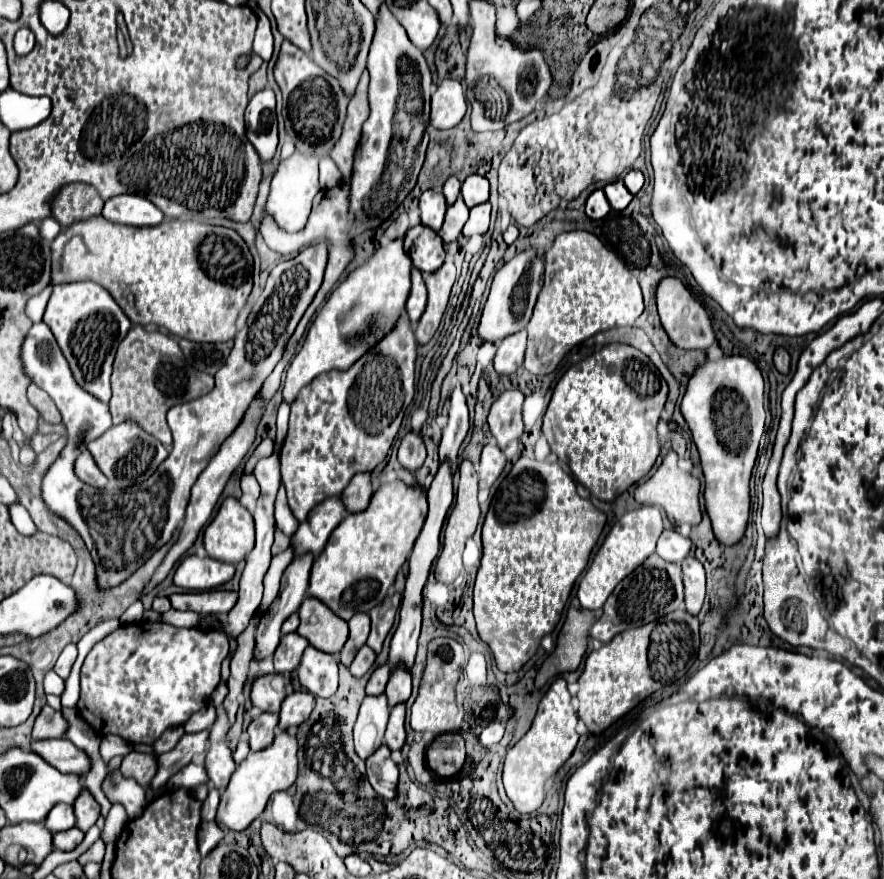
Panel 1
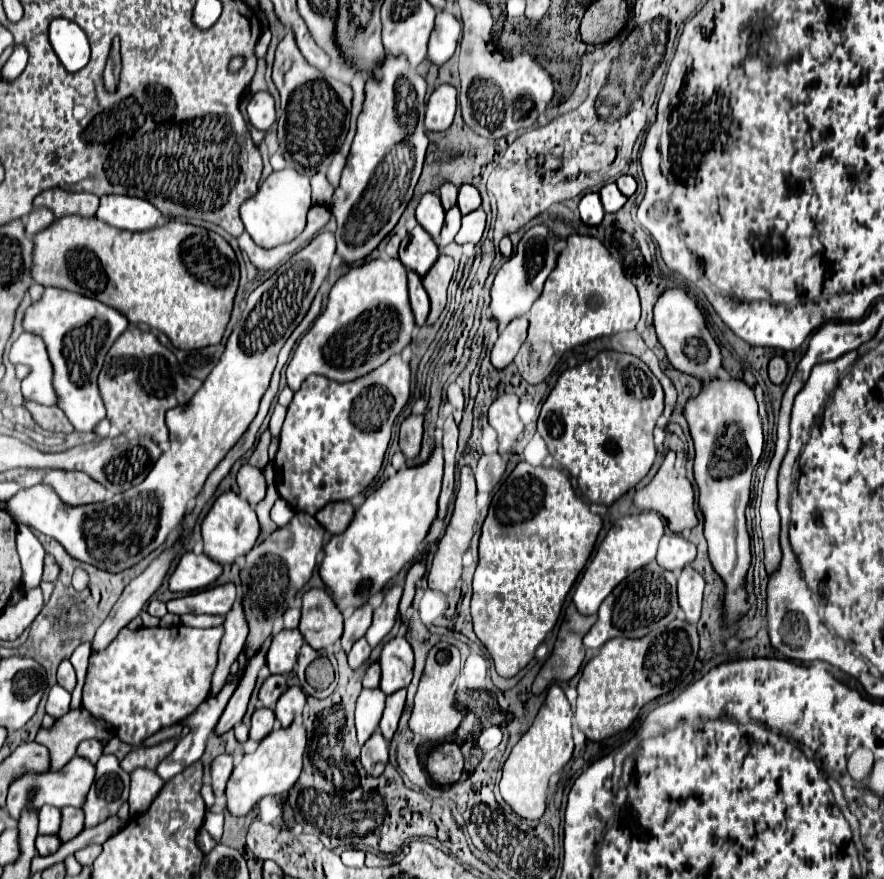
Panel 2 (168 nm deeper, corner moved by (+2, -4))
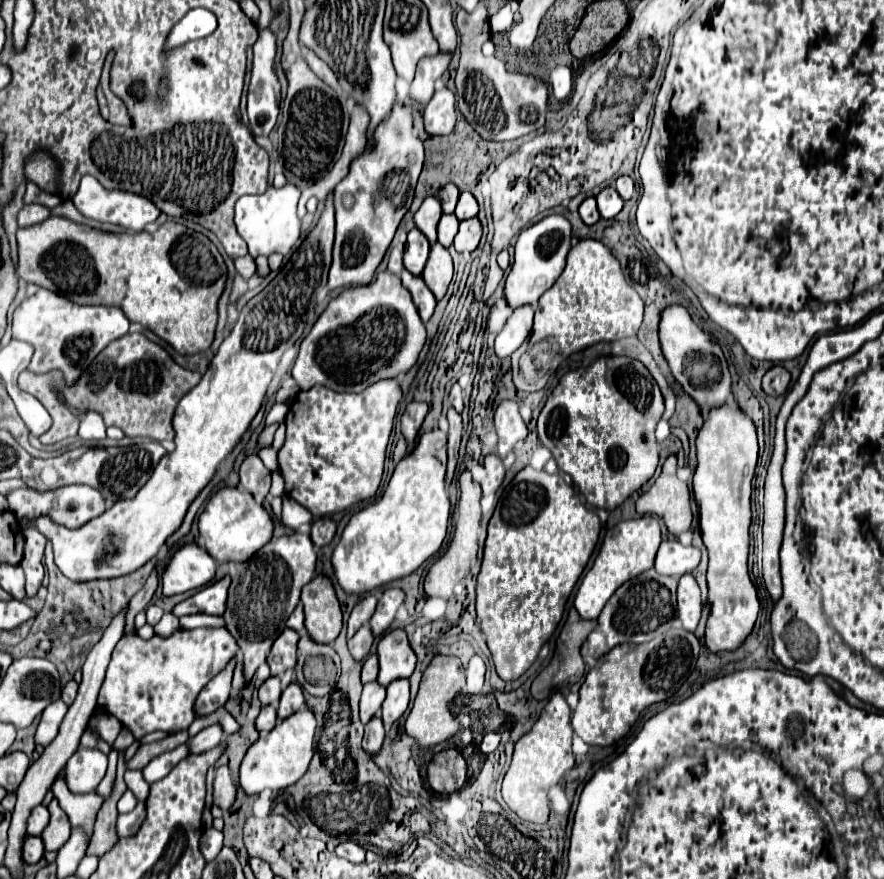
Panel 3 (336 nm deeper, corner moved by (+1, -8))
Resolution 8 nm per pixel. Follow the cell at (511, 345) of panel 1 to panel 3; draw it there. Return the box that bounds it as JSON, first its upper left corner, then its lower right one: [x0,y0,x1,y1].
[494,306,534,358]

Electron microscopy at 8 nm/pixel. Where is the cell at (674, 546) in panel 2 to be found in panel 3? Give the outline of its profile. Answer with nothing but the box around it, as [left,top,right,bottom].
[654,540,700,578]

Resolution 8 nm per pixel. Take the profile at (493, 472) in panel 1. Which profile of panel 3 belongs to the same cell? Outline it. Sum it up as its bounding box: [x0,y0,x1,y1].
[482,454,506,496]

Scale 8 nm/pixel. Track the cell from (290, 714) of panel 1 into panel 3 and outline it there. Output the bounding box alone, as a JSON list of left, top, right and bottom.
[278,684,304,720]

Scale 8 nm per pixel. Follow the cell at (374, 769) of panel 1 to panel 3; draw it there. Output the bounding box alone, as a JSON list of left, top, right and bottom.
[362,716,384,756]

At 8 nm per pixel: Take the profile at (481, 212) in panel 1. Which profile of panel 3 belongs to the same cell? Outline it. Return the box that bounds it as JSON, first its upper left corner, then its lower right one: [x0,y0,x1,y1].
[454,218,482,252]

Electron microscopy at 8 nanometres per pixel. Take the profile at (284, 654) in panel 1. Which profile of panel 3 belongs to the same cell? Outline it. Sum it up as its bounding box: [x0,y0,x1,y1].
[268,628,300,676]

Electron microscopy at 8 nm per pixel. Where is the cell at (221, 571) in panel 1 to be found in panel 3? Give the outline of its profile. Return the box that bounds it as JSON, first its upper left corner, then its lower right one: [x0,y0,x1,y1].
[162,544,216,596]

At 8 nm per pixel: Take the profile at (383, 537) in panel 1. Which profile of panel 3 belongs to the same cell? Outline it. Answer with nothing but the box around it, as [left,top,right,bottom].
[334,430,450,596]

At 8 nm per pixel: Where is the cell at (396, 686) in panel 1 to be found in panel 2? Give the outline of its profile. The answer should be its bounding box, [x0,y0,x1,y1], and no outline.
[379,636,413,694]

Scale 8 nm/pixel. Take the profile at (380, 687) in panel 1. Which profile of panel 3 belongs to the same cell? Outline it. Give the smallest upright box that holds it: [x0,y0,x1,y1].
[362,654,378,684]

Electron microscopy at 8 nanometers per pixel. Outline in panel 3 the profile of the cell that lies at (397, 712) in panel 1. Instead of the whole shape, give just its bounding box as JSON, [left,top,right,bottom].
[382,680,410,730]

